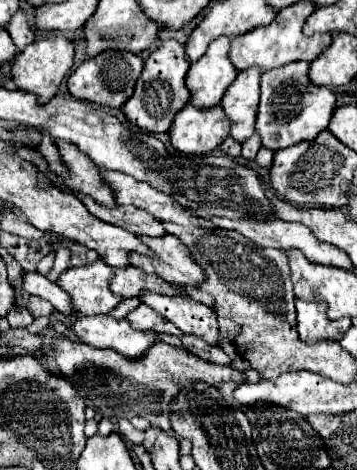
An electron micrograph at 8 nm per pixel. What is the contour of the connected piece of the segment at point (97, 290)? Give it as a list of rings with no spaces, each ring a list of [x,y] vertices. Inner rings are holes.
[[[96,260],[88,266],[64,270],[56,284],[74,298],[74,306],[80,316],[96,316],[108,314],[122,302],[122,296],[110,290],[112,278],[112,266],[106,266],[106,262]]]

